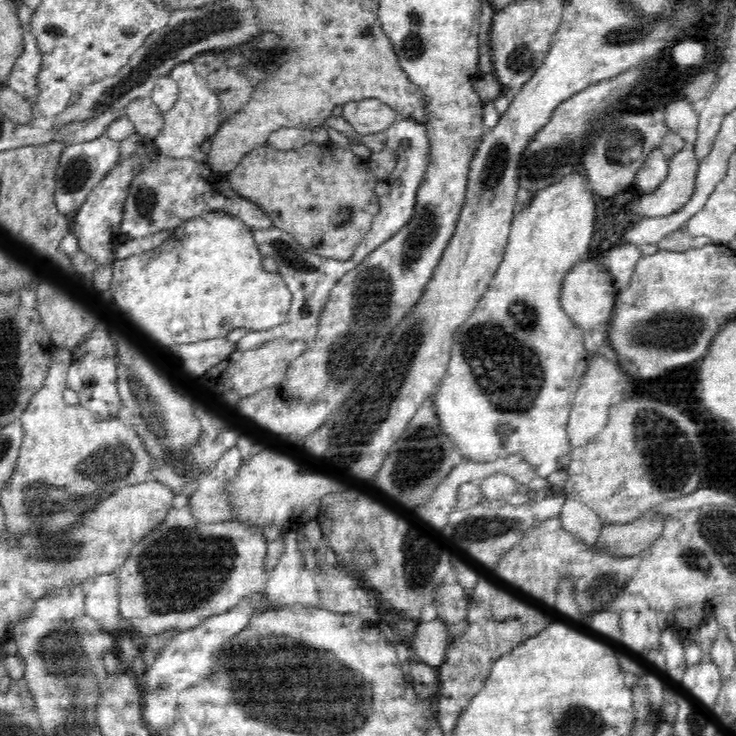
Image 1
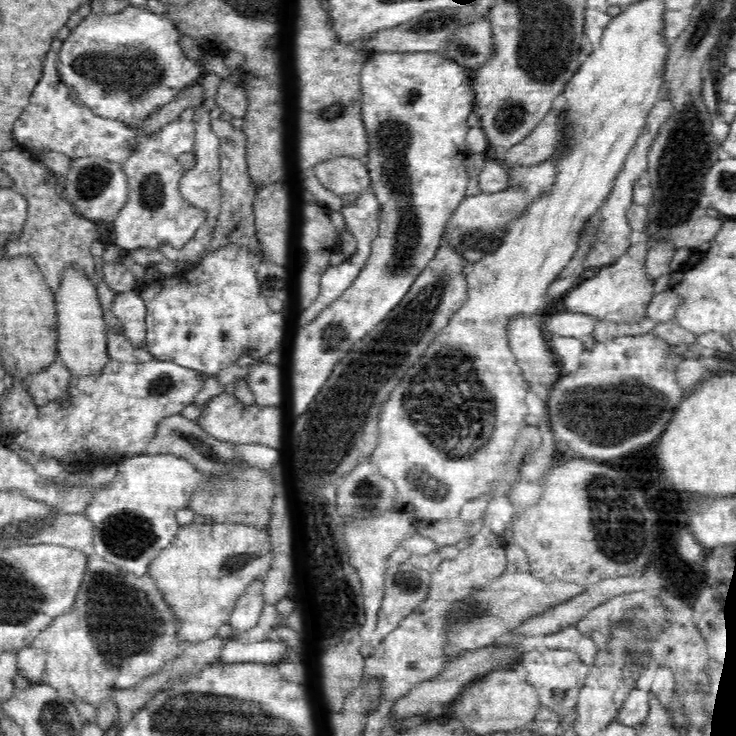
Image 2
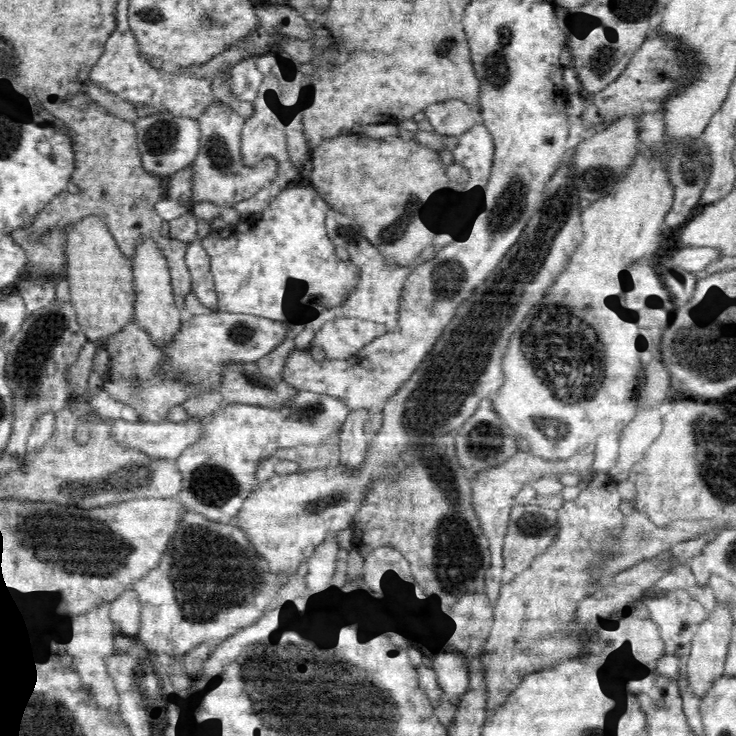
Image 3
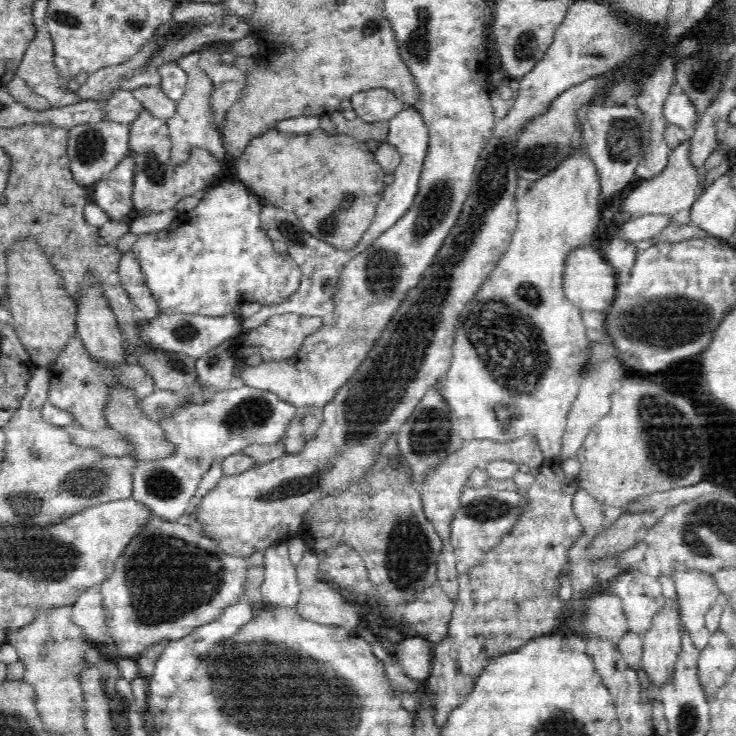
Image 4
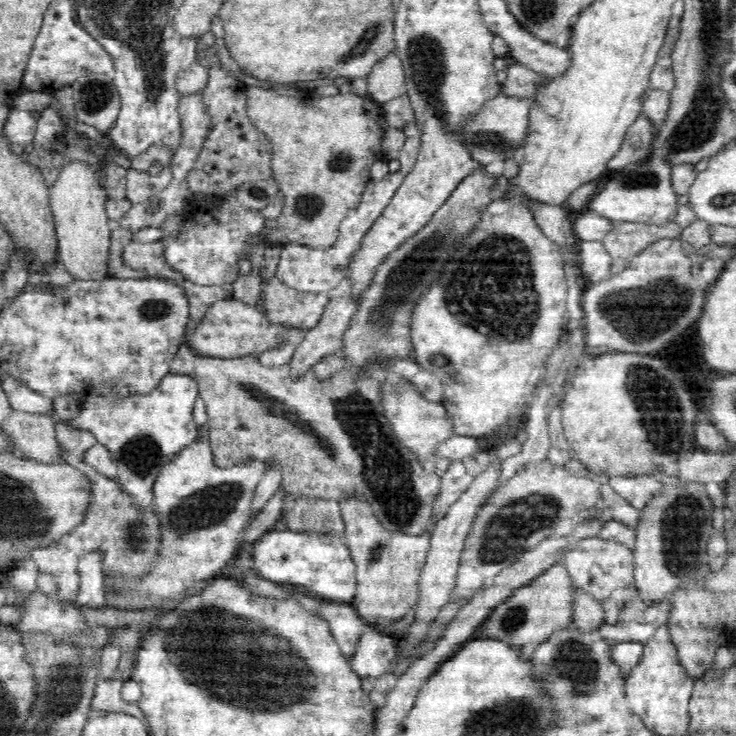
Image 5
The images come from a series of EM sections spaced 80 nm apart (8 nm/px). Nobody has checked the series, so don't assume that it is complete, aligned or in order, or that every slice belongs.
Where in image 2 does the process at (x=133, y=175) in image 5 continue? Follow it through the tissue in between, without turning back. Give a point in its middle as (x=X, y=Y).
(x=236, y=227)

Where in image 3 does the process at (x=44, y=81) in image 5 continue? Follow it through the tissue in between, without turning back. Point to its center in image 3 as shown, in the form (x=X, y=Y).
(x=124, y=70)

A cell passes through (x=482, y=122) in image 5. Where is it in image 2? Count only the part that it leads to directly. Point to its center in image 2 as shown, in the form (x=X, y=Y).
(x=476, y=227)

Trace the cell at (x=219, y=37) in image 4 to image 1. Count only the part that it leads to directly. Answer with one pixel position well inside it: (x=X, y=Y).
(x=230, y=22)

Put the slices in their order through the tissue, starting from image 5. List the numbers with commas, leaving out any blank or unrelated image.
5, 2, 3, 4, 1

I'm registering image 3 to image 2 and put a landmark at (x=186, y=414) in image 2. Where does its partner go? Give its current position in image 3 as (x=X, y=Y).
(x=260, y=361)

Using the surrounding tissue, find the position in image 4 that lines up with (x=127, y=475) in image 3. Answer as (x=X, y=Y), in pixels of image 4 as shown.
(x=74, y=479)

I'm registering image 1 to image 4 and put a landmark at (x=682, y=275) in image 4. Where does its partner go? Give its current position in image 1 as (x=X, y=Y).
(x=678, y=281)

